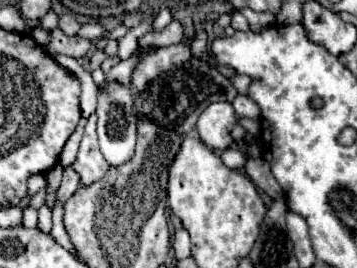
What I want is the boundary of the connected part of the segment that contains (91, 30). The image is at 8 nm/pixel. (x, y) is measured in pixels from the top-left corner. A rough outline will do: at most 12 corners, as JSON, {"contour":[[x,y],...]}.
{"contour":[[101,22],[85,24],[77,36],[97,40],[103,36],[105,26]]}

